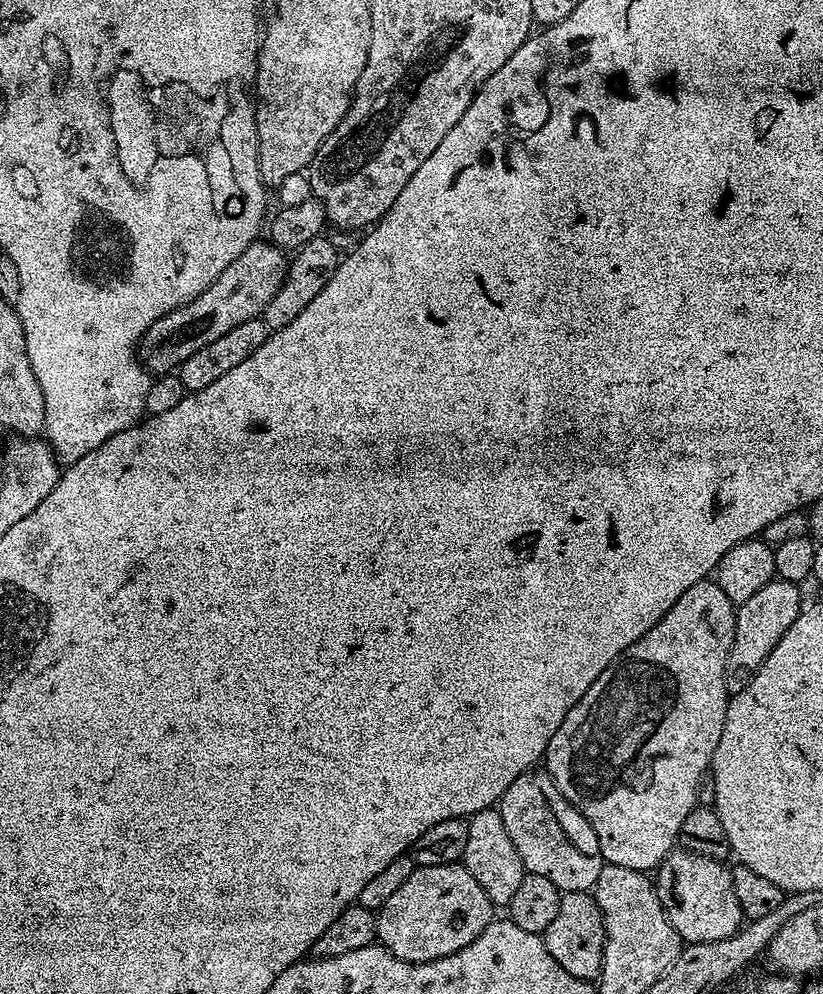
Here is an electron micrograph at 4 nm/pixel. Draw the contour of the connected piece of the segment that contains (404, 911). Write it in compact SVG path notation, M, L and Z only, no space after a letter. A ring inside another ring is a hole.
M463 863L416 866L413 867L410 878L406 878L406 882L402 882L402 886L398 886L393 896L376 912L376 938L383 948L394 954L394 958L402 958L402 962L430 962L446 958L462 950L462 946L470 946L470 942L474 942L474 938L478 938L478 934L482 934L482 930L486 930L486 926L492 923L492 912L494 906L490 898L486 898L486 890L478 886L474 874L470 874Z

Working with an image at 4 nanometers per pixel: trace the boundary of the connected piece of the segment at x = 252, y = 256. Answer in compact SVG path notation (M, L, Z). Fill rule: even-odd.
M271 242L252 244L198 298L188 304L175 308L170 314L158 318L147 328L140 338L138 359L145 369L152 374L168 374L179 369L190 354L198 354L202 346L210 346L210 342L222 338L234 326L242 326L242 322L263 317L264 308L278 294L284 277L288 271L288 260L285 249L276 247Z

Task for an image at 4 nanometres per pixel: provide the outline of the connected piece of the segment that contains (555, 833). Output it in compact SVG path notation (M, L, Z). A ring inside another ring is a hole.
M544 770L524 772L500 799L498 811L506 822L506 834L522 858L525 873L550 878L561 893L586 892L595 889L598 874L605 863L598 846L594 826L558 790L551 776Z

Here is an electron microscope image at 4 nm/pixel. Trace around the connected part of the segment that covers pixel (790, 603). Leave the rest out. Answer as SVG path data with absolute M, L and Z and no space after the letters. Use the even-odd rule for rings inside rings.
M779 578L772 579L762 586L758 594L746 598L736 609L736 625L734 626L734 642L730 646L730 654L726 658L726 690L730 694L740 692L754 678L756 671L766 662L770 650L778 646L782 634L794 626L798 614L802 611L800 604L800 584Z

